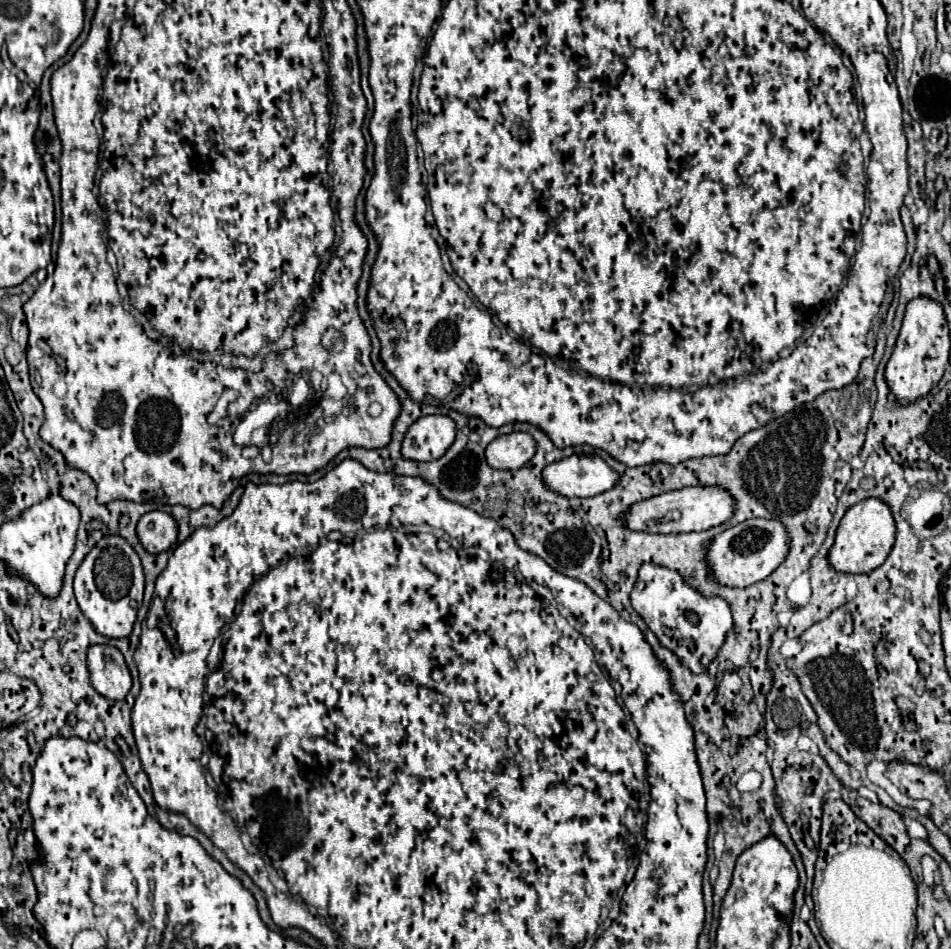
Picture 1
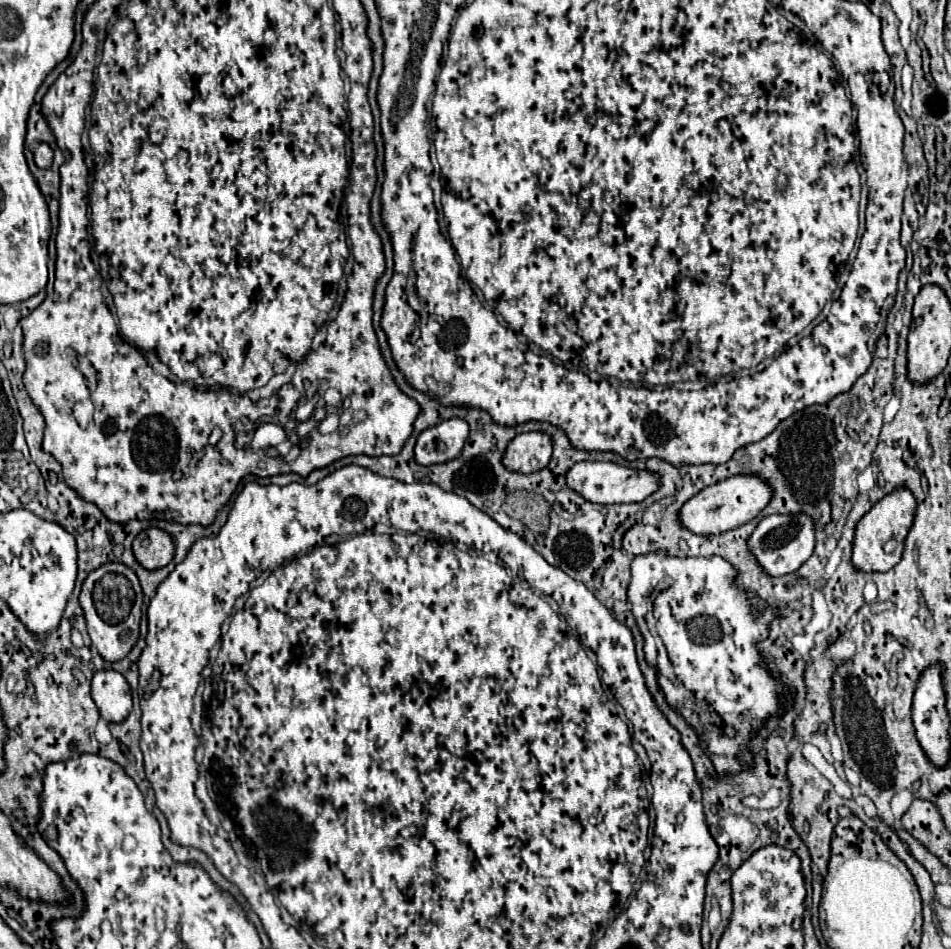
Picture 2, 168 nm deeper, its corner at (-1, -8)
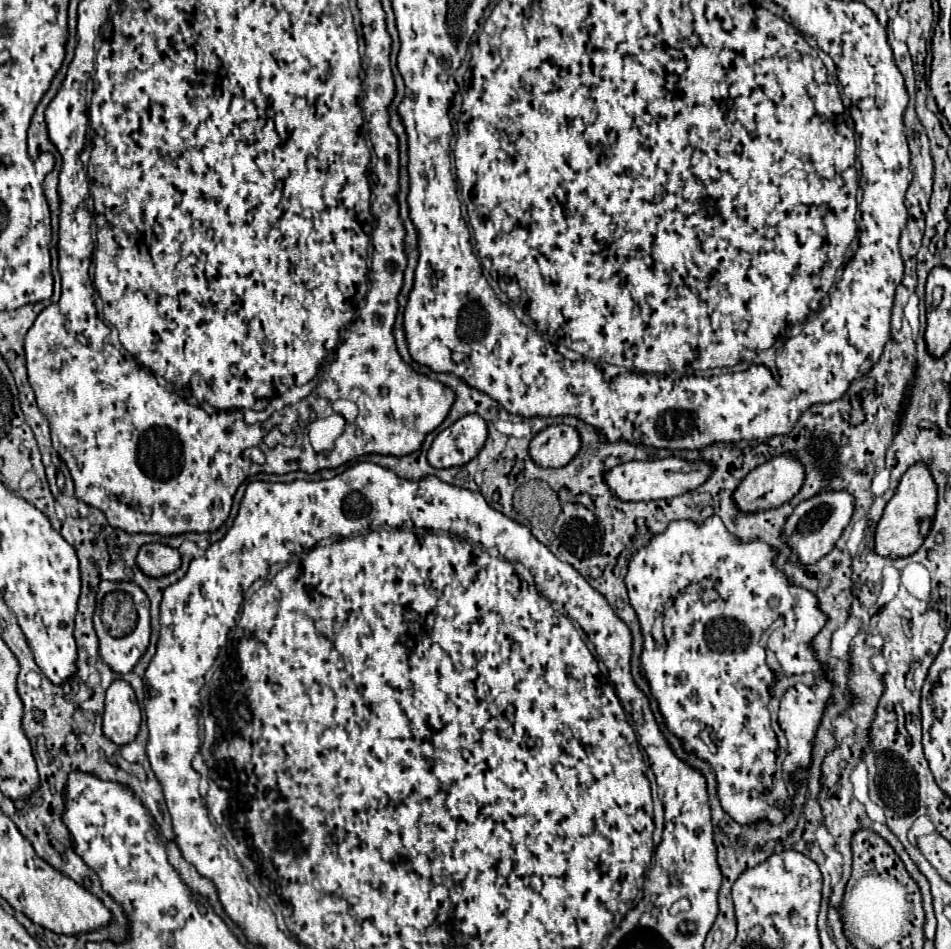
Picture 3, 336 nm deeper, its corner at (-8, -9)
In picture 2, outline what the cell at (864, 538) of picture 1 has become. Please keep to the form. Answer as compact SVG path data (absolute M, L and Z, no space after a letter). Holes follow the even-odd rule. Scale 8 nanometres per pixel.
M897 489L885 495L881 501L877 501L871 507L871 511L867 511L855 525L853 555L851 555L853 567L863 573L889 571L891 567L895 567L901 561L903 543L905 543L909 525L913 523L913 513L915 513L915 501L909 489Z

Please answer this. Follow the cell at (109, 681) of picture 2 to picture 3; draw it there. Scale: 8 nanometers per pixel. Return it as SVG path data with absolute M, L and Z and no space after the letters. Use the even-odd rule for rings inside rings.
M114 680L106 692L104 710L104 736L116 746L130 744L140 728L142 714L134 690L124 680Z

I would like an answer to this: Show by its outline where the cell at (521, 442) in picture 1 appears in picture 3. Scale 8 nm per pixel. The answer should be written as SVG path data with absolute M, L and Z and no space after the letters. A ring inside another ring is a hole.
M556 424L538 432L530 442L530 456L544 468L566 466L580 450L580 434L574 426Z

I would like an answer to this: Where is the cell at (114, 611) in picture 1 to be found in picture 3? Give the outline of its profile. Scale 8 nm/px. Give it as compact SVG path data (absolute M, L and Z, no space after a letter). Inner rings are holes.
M102 582L94 614L94 630L100 640L100 656L112 672L128 674L150 644L150 602L132 582Z

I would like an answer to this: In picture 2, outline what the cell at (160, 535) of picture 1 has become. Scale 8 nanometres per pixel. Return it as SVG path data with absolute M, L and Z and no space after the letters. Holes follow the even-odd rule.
M149 527L135 537L133 553L145 569L159 569L173 559L175 543L167 531L159 527Z

